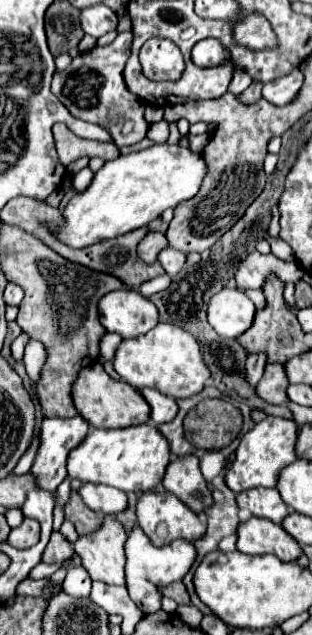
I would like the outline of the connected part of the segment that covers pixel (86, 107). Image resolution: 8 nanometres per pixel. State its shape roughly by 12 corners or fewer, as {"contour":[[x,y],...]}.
{"contour":[[133,32],[55,72],[51,92],[117,148],[141,142],[145,104],[125,88]]}

